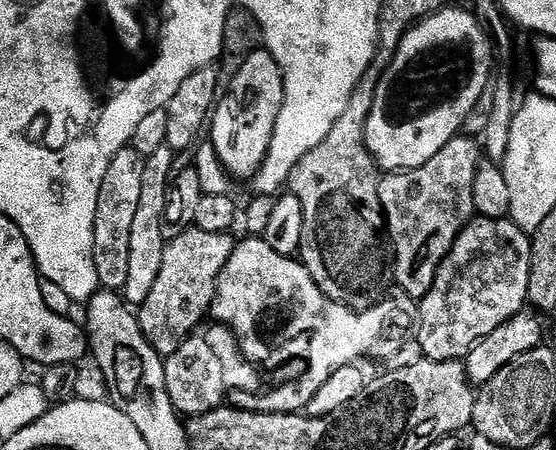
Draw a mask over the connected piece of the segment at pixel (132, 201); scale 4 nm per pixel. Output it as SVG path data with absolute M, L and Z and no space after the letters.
M131 147L118 149L117 154L109 158L107 175L103 175L103 187L99 191L99 207L95 211L95 271L99 275L101 289L124 290L127 283L128 259L131 256L131 226L135 220L135 211L139 208L139 195L143 192L143 167L145 158Z

